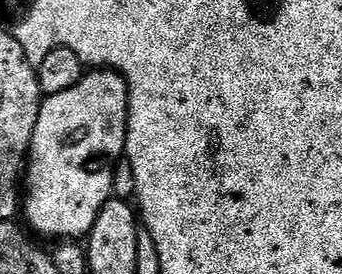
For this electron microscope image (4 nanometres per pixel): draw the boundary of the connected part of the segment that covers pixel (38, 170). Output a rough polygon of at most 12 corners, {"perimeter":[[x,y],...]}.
{"perimeter":[[92,68],[40,104],[22,214],[91,234],[125,157],[128,84]]}

